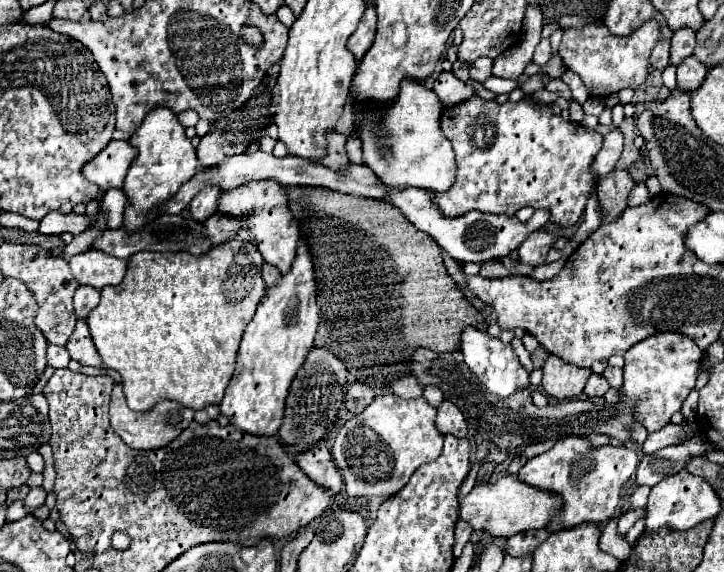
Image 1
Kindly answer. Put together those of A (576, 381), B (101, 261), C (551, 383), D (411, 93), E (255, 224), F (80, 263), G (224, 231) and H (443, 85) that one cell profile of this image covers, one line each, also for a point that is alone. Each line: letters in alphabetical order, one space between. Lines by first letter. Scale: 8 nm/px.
A C
B F
D
E
G
H

